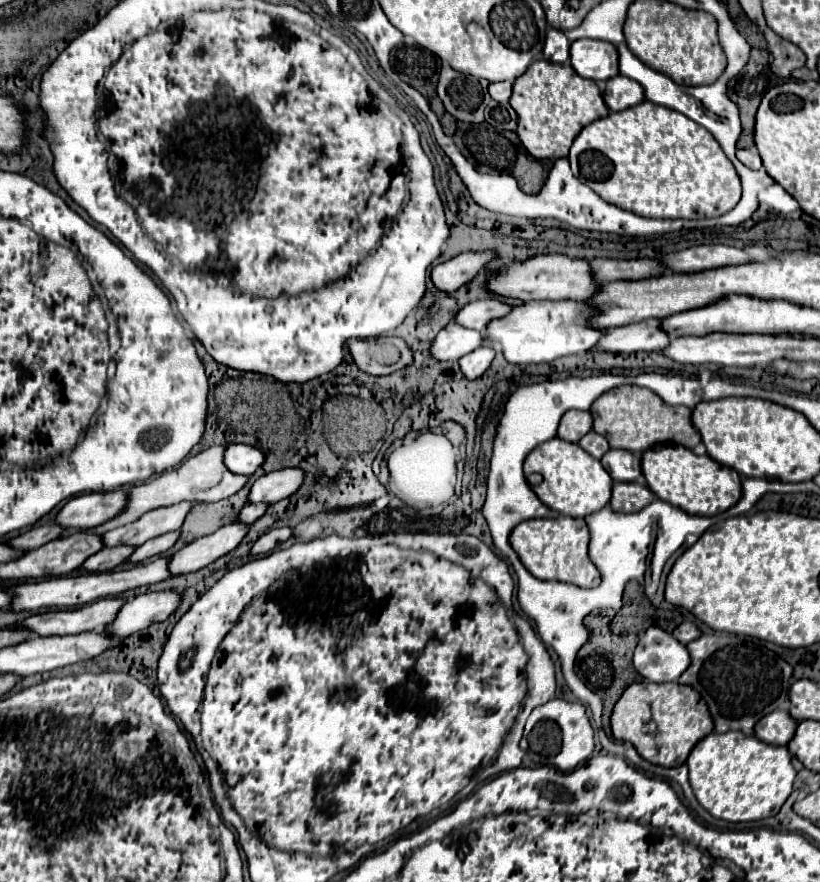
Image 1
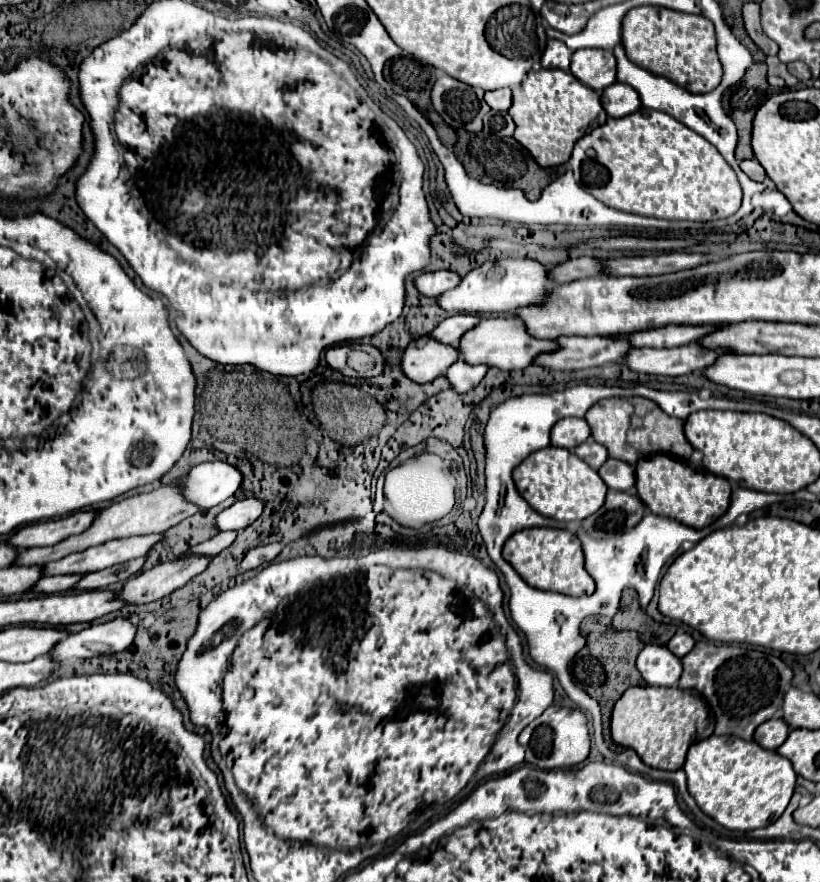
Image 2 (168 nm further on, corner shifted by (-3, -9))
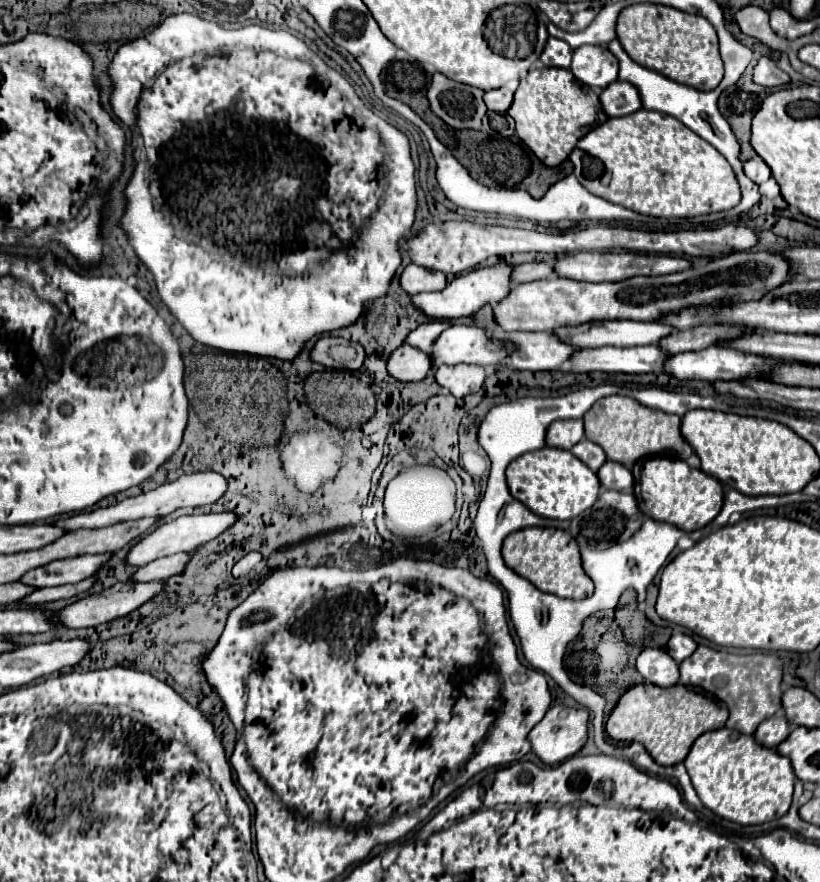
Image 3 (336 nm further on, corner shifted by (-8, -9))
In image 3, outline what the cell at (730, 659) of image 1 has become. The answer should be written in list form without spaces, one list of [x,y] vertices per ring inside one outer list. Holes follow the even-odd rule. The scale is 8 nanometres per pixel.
[[[698,646],[692,656],[680,662],[680,682],[718,696],[730,710],[726,726],[742,734],[754,734],[758,724],[774,716],[782,706],[782,666],[784,658],[774,654],[730,654],[710,646]]]

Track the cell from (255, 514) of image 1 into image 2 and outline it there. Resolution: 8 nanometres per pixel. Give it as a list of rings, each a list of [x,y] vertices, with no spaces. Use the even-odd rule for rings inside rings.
[[[219,532],[213,538],[197,544],[197,546],[191,546],[185,554],[181,554],[181,558],[183,556],[193,556],[193,554],[197,554],[197,556],[215,556],[221,550],[225,550],[235,538],[237,538],[237,532]]]

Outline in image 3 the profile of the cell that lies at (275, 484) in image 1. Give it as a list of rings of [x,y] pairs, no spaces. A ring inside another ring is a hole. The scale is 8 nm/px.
[[[210,512],[210,514],[202,514],[202,516],[180,516],[174,522],[166,522],[160,524],[152,534],[148,534],[142,542],[138,542],[130,554],[128,554],[128,562],[134,566],[144,566],[156,558],[162,556],[170,556],[176,552],[190,552],[200,548],[202,544],[214,540],[220,536],[220,532],[226,532],[230,526],[234,526],[240,520],[240,516],[236,512]]]

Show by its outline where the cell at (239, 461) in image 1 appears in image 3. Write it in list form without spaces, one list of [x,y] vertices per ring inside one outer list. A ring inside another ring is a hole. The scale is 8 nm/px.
[[[204,470],[204,472],[194,472],[194,474],[186,474],[180,476],[174,482],[162,484],[156,490],[150,490],[146,494],[134,496],[134,498],[126,498],[114,506],[108,508],[98,508],[94,512],[82,512],[76,514],[72,518],[60,520],[58,526],[66,528],[68,532],[78,530],[78,528],[102,528],[108,524],[116,524],[116,522],[126,522],[126,520],[138,520],[138,518],[146,518],[146,516],[166,516],[178,508],[196,508],[196,506],[206,506],[206,504],[214,504],[218,498],[224,496],[228,488],[228,478],[214,472],[214,470]]]

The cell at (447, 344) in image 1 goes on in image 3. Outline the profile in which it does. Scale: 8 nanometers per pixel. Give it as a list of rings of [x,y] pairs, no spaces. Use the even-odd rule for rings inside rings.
[[[402,344],[398,350],[394,350],[388,362],[390,376],[394,376],[400,382],[420,382],[432,370],[434,370],[432,356],[410,344]]]

